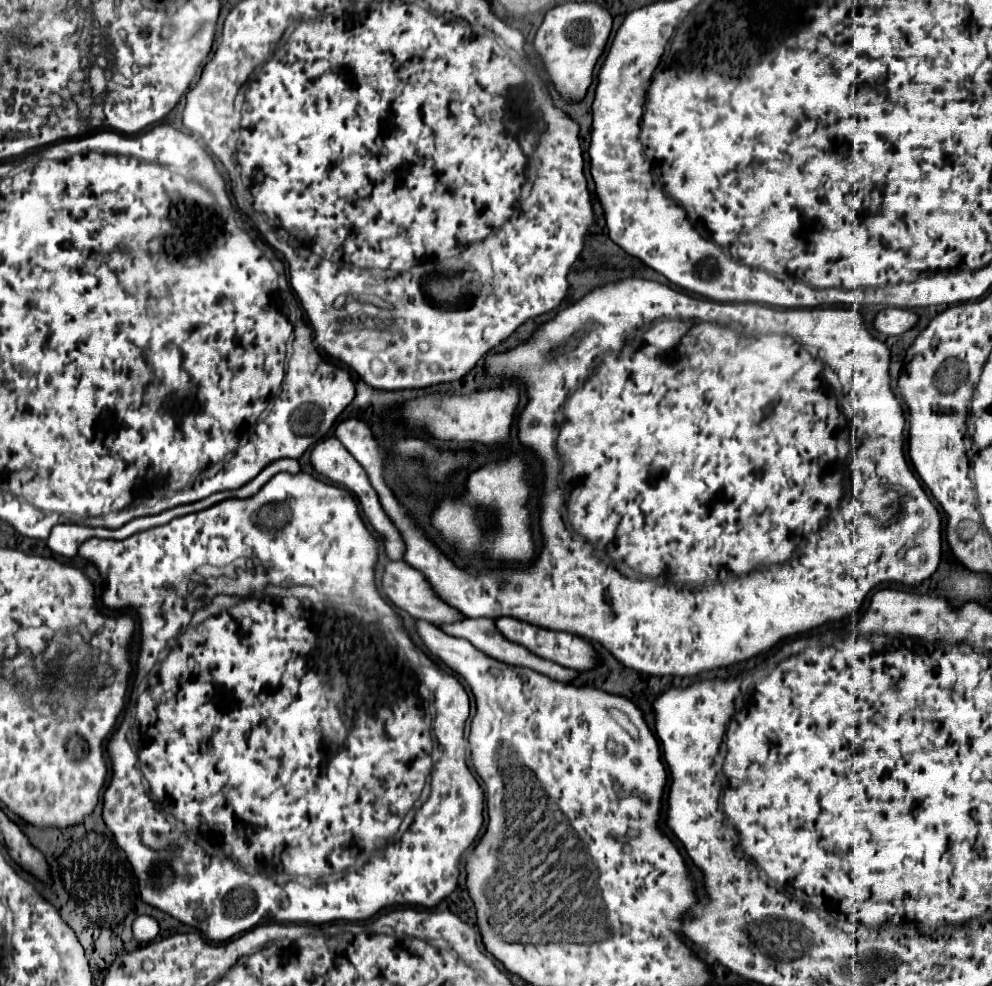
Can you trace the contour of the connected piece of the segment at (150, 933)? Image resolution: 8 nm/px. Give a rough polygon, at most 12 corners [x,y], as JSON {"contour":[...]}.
{"contour":[[138,916],[132,924],[134,938],[142,944],[158,936],[158,922]]}

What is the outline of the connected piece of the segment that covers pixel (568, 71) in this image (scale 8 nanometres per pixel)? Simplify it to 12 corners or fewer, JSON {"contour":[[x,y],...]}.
{"contour":[[594,2],[546,12],[532,40],[566,102],[586,96],[612,16]]}

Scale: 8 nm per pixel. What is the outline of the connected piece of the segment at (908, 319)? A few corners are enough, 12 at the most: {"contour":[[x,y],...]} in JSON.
{"contour":[[886,308],[874,326],[880,334],[898,336],[914,328],[918,316],[910,310]]}

